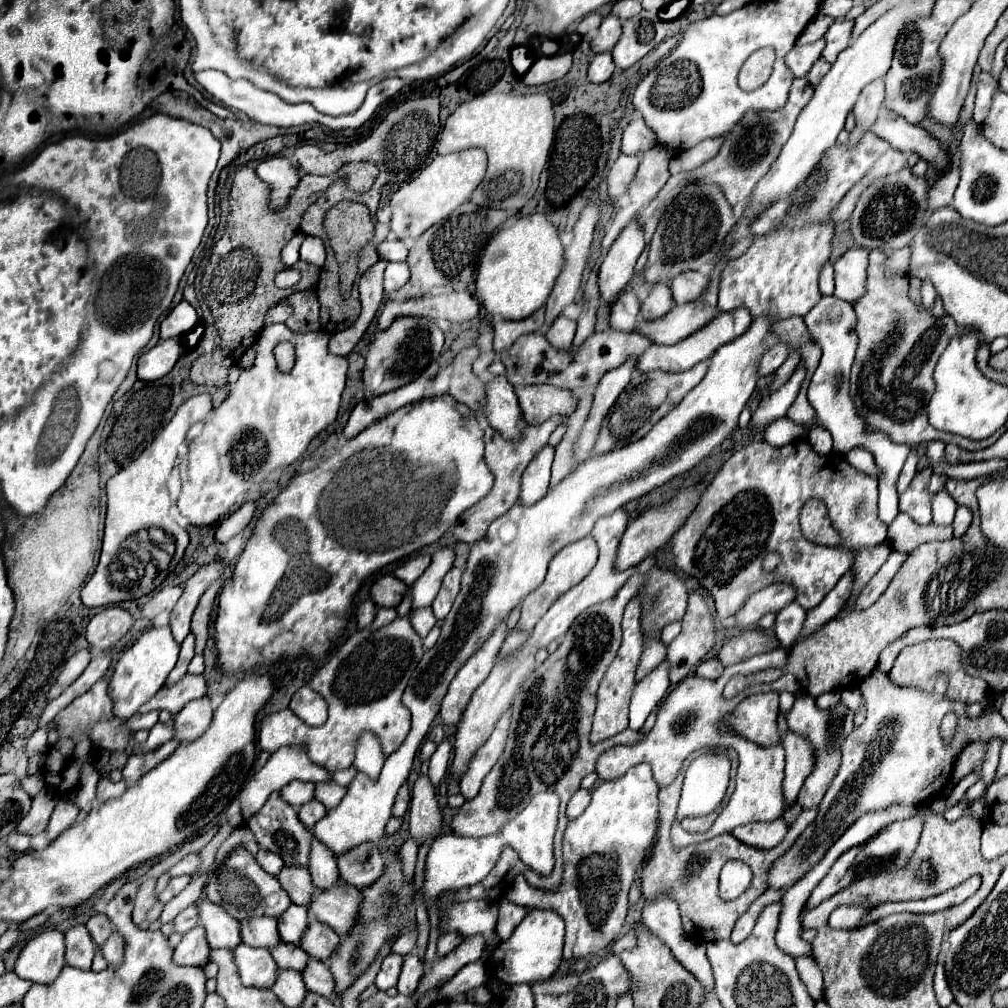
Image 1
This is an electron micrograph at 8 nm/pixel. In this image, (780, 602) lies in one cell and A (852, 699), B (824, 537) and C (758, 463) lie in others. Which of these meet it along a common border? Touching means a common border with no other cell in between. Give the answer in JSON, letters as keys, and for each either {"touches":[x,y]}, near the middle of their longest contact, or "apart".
{"A":"apart","B":"apart","C":{"touches":[765,587]}}

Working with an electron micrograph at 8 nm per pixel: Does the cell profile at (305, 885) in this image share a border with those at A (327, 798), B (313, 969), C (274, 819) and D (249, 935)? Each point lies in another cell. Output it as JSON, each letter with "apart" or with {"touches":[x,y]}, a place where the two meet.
{"A":"apart","B":"apart","C":{"touches":[295,865]},"D":"apart"}

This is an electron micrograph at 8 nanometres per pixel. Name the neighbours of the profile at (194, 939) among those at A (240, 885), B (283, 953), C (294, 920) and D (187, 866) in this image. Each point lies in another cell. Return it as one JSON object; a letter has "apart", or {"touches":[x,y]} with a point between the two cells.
{"A":"apart","B":"apart","C":"apart","D":"apart"}

